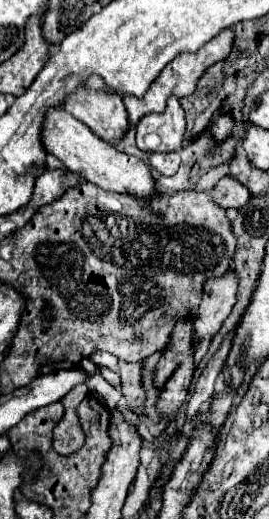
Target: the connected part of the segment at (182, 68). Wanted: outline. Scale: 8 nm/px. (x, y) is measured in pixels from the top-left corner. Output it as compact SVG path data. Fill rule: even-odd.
M225 29L225 31L219 33L219 37L209 41L209 45L203 45L197 53L181 53L181 57L177 57L169 65L165 65L165 69L159 73L157 81L153 81L153 85L147 89L147 93L143 97L123 97L125 109L129 113L129 129L133 129L143 115L147 115L147 113L161 113L165 109L167 97L175 95L175 97L181 99L181 97L191 95L195 91L195 85L197 85L199 77L205 73L205 69L211 67L213 63L221 61L221 57L225 59L229 55L231 47L233 47L233 31Z

